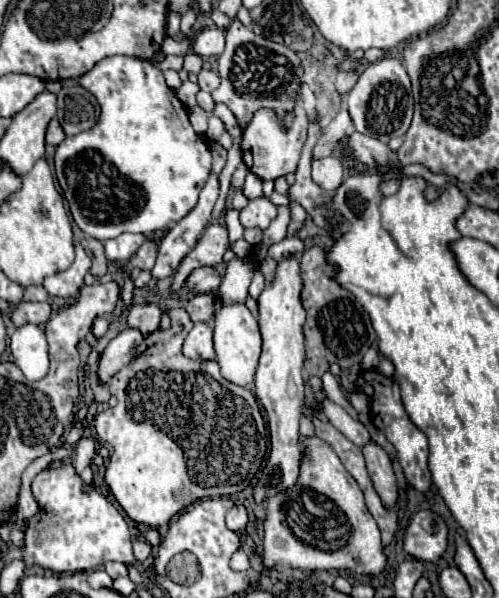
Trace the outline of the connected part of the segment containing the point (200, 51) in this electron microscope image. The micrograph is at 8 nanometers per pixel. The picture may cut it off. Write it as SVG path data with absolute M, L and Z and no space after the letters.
M208 29L206 35L204 31L196 35L194 43L192 43L192 51L196 55L200 55L202 59L208 57L218 57L224 51L224 31L220 29Z

